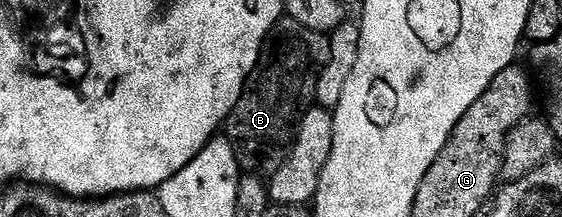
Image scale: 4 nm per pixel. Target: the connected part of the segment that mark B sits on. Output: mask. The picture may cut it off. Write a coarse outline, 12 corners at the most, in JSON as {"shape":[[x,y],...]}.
{"shape":[[274,26],[223,125],[246,173],[289,157],[329,36]]}

